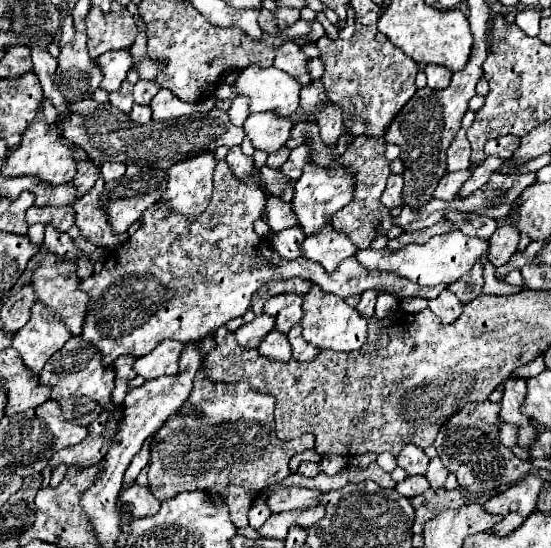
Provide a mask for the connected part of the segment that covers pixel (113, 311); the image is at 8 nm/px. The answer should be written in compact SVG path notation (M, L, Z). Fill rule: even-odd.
M220 160L214 172L214 187L212 200L196 220L188 220L186 216L174 216L166 204L154 204L150 212L144 212L140 230L126 240L126 244L112 250L104 262L100 274L94 274L84 280L84 292L90 294L90 306L84 322L82 338L100 348L104 354L106 366L112 366L118 356L144 356L154 350L162 340L178 340L178 342L196 342L208 334L214 334L220 326L228 320L244 316L250 310L250 302L254 292L258 292L266 282L272 280L290 280L290 278L304 278L318 284L324 292L336 294L340 298L348 298L352 294L362 294L370 288L378 292L396 292L398 298L436 298L446 286L420 286L402 276L390 276L390 272L366 272L358 260L348 258L331 274L326 274L322 266L304 256L296 260L286 260L278 252L272 250L266 238L260 238L252 224L264 212L264 192L258 188L258 170L246 182L238 180L226 160Z

